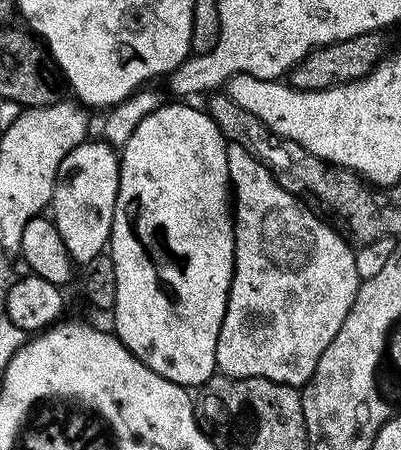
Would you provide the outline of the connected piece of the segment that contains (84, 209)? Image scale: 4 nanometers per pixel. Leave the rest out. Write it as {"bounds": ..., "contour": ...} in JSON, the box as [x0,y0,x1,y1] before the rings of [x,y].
{"bounds":[50,139,120,267],"contour":[[[87,139],[62,159],[56,176],[56,190],[52,193],[50,209],[58,232],[66,243],[66,251],[70,251],[73,262],[82,267],[90,263],[94,255],[105,252],[112,240],[114,203],[120,190],[117,150],[103,139]]]}

